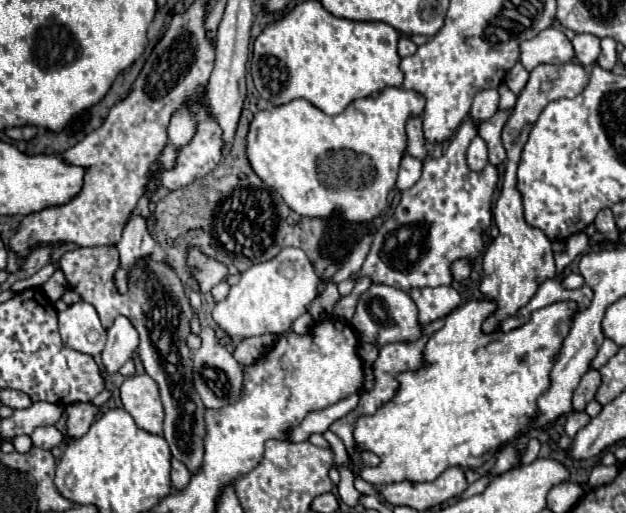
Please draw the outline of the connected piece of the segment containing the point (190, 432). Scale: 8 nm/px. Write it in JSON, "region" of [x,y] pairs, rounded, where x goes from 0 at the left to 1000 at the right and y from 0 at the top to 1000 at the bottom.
{"region":[[[184,480],[110,487],[97,499],[94,515],[97,515],[97,526],[101,526],[110,558],[129,577],[133,589],[142,589],[155,604],[161,632],[171,643],[181,635],[181,624],[187,616],[200,616],[209,624],[212,639],[222,647],[222,674],[219,674],[222,702],[225,702],[232,725],[251,745],[254,764],[257,764],[257,784],[264,795],[260,850],[273,873],[276,893],[292,901],[305,924],[315,924],[324,908],[324,885],[327,885],[324,862],[327,862],[331,830],[327,830],[327,788],[324,788],[324,780],[315,768],[312,749],[308,749],[308,706],[305,706],[305,682],[299,674],[299,659],[305,651],[308,600],[302,593],[302,581],[296,573],[289,542],[283,538],[283,530],[267,511],[254,511],[254,507],[244,507],[241,499],[232,499],[232,503],[216,507],[216,515],[209,519],[209,530],[203,538],[203,569],[190,569],[184,558],[184,534],[193,522],[193,511],[190,511],[190,487]]]}

